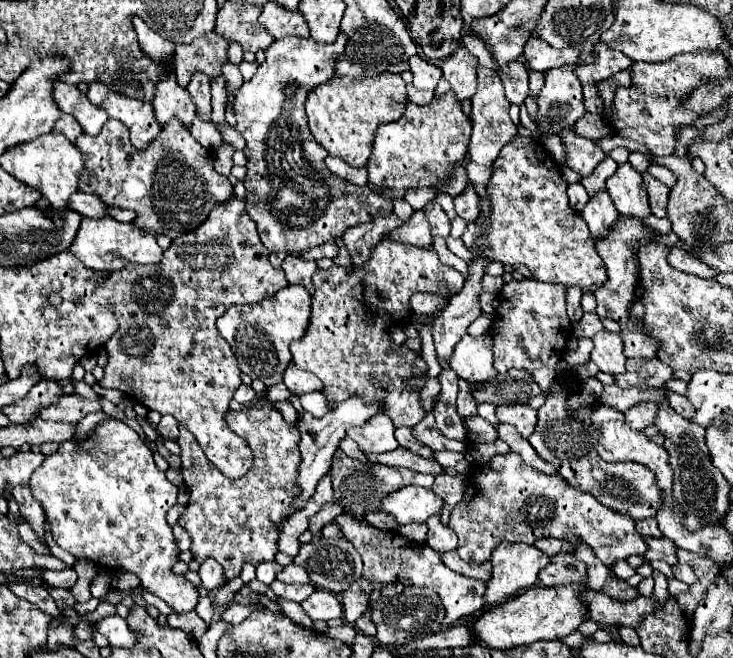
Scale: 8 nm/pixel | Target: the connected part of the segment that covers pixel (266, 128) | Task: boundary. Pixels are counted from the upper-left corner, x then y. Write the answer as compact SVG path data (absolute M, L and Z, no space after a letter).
M341 31L339 37L333 43L319 43L299 37L285 37L279 41L273 41L267 49L265 63L257 69L257 75L243 83L243 87L235 95L235 117L237 125L235 129L245 137L247 147L247 175L243 179L247 187L247 215L257 223L259 237L263 245L269 251L285 251L291 255L299 255L303 251L309 251L313 247L319 247L327 241L335 241L343 235L347 227L367 223L379 217L387 217L387 213L393 211L393 203L375 193L369 185L353 185L351 181L345 181L337 175L333 175L327 165L325 157L327 151L315 141L315 137L309 131L307 115L305 115L305 97L307 93L329 81L335 75L337 59L345 53L347 35Z

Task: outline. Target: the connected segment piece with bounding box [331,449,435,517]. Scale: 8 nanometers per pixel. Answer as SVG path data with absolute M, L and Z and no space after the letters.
M341 449L335 451L333 463L331 463L331 481L333 481L333 499L339 503L345 513L353 513L355 517L365 517L369 513L379 511L379 501L383 497L389 497L391 493L399 491L405 485L421 485L421 487L431 487L433 485L433 475L431 473L417 473L411 469L399 469L399 467L387 467L379 463L361 463L357 459L347 457Z

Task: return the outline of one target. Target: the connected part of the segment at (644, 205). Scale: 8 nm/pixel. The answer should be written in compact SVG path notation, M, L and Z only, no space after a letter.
M631 163L619 165L605 185L621 215L637 215L641 219L651 215L649 197L643 187L641 173L633 169Z

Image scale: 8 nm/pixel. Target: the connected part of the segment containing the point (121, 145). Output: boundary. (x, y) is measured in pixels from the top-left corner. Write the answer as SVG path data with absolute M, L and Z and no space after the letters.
M109 119L95 137L85 133L79 135L75 147L85 157L79 191L99 195L111 207L137 211L133 223L153 237L165 235L175 239L195 231L207 221L215 205L233 197L229 179L213 169L211 151L203 149L179 119L171 119L145 151L133 149L129 143L129 129L117 119Z

